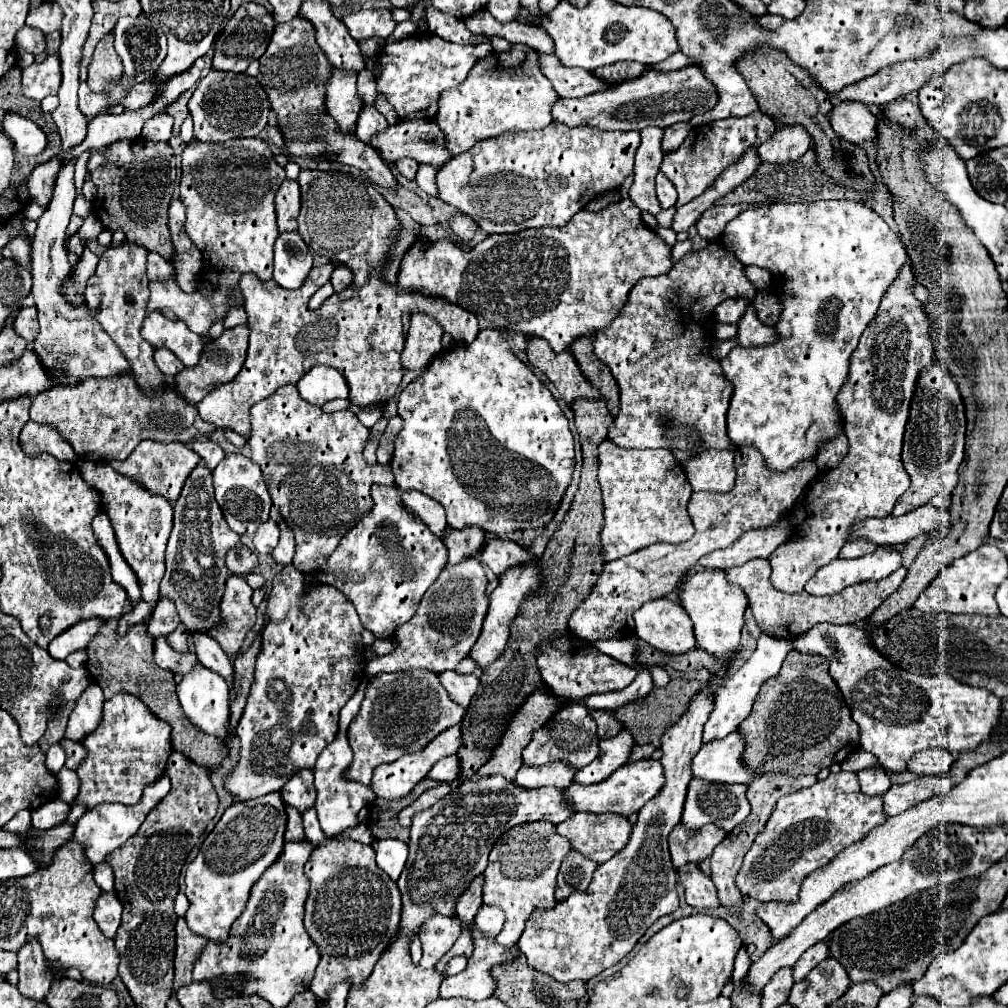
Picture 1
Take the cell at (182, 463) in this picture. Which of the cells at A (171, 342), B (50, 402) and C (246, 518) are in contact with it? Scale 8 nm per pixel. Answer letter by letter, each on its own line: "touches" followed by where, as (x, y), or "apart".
A: apart
B: touches (144, 440)
C: apart

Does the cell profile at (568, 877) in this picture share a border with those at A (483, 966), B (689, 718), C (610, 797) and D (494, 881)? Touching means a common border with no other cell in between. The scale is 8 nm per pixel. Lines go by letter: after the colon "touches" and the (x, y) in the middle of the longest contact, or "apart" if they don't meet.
A: apart
B: touches (582, 890)
C: apart
D: touches (557, 874)

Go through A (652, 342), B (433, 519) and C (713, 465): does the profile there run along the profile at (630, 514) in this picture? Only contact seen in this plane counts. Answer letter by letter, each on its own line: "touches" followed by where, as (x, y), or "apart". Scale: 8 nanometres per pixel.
A: touches (633, 447)
B: apart
C: touches (688, 480)

